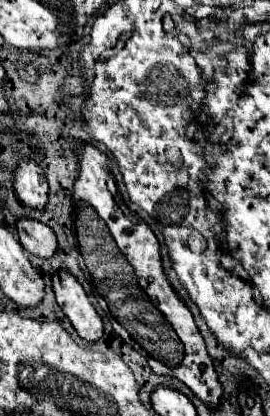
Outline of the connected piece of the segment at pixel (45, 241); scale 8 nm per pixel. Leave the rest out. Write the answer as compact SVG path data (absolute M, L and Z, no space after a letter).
M19 217L17 219L17 235L21 245L37 257L51 257L57 249L57 239L55 233L51 231L51 227L43 225L37 219L29 219L29 217Z

